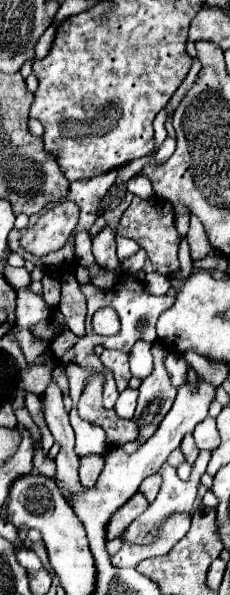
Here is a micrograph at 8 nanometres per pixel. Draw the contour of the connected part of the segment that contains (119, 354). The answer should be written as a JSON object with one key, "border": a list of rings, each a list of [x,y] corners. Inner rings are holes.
{"border":[[[104,349],[100,359],[102,362],[106,363],[105,367],[112,369],[114,379],[116,379],[116,387],[118,387],[118,391],[122,393],[122,391],[128,387],[128,381],[130,381],[128,355],[122,351],[108,351],[108,349]],[[110,353],[112,353],[112,355],[110,355]],[[103,356],[104,361],[102,361]]]}

